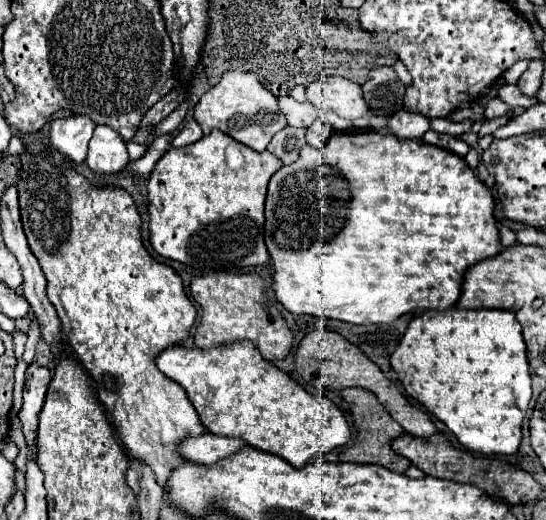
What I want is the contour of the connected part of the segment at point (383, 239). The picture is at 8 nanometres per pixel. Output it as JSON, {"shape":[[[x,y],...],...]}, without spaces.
{"shape":[[[362,132],[362,134],[332,134],[324,150],[306,146],[300,158],[290,166],[282,166],[268,184],[266,196],[266,246],[274,266],[274,292],[280,304],[294,314],[314,314],[322,318],[344,320],[350,324],[386,324],[412,310],[448,310],[456,306],[462,296],[462,282],[470,266],[496,256],[502,250],[500,232],[494,218],[494,196],[490,188],[482,184],[476,172],[464,158],[454,152],[430,144],[418,144],[418,140],[398,140],[386,132]]]}

